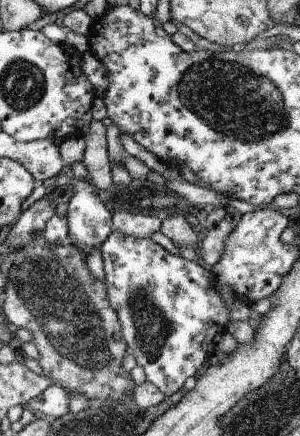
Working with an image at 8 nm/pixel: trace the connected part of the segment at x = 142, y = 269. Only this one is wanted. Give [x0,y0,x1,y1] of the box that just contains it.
[98,229,228,397]

